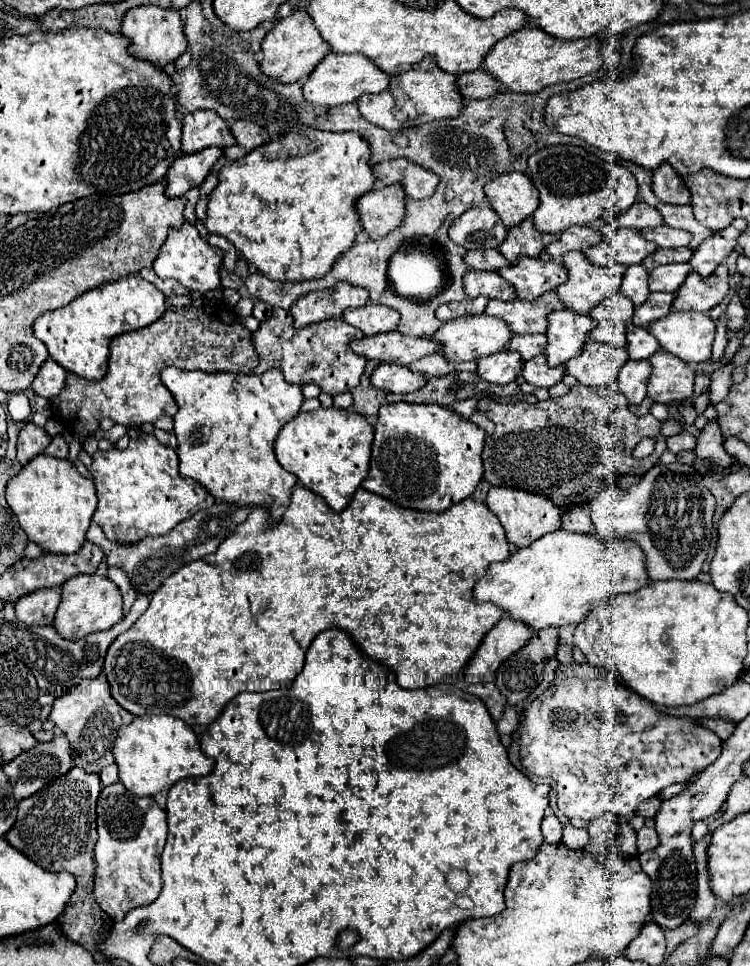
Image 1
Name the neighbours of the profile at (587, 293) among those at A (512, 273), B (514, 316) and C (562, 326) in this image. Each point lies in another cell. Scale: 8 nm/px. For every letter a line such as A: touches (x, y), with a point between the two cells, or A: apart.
A: touches (566, 272)
B: touches (559, 299)
C: touches (575, 312)

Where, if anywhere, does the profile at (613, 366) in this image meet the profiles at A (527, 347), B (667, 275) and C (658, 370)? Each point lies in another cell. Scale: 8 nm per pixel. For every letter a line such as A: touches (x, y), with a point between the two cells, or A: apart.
A: apart
B: apart
C: apart

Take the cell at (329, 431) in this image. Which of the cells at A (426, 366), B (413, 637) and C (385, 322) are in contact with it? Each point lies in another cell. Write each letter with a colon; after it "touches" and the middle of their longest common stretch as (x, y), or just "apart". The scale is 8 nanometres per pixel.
A: apart
B: touches (324, 501)
C: apart

